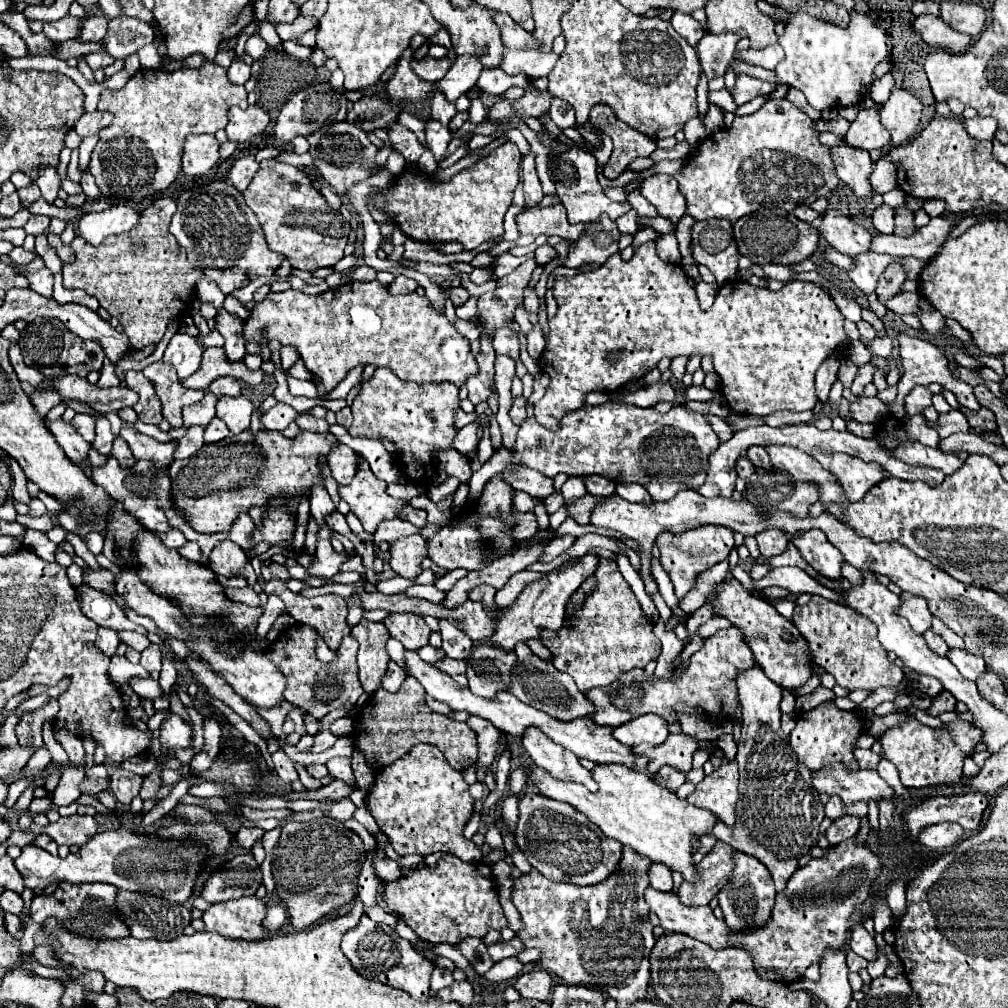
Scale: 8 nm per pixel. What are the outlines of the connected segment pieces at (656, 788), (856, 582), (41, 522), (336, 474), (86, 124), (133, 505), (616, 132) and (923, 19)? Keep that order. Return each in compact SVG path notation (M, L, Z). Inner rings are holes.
M596 764L592 778L598 784L596 792L590 792L586 786L576 782L564 782L550 776L540 766L530 766L528 774L536 790L552 800L566 802L582 812L592 824L596 824L604 836L614 838L626 846L632 846L636 852L652 858L652 862L662 862L674 872L680 872L684 880L696 876L696 866L692 864L692 838L702 838L712 834L716 816L712 812L692 806L688 800L680 800L668 788L656 784L644 774L636 774L620 764Z
M844 562L844 570L842 570L842 574L844 574L844 578L846 578L852 586L862 586L862 584L864 584L864 576L862 576L862 572L858 572L854 566L848 566L846 562Z
M17 514L16 521L20 524L24 524L28 529L35 529L45 533L54 527L51 518L48 515L34 518L28 514Z
M338 444L328 452L328 466L332 470L332 478L340 486L346 486L352 482L354 474L358 472L358 464L360 464L360 456L344 444Z
M86 112L76 124L74 130L78 136L92 136L98 134L102 128L106 128L112 122L112 114L110 112Z
M110 456L104 466L92 468L90 478L92 478L94 484L102 486L112 500L120 502L124 506L124 510L130 512L144 528L156 530L156 532L170 530L170 524L164 516L164 508L172 508L168 470L160 470L160 474L156 474L156 470L152 470L152 466L148 466L148 462L136 462L132 468L124 470L124 468L118 466L116 458Z
M594 106L588 116L588 122L600 128L614 142L614 152L602 168L606 178L618 178L632 160L640 156L650 156L656 150L654 140L640 134L638 130L632 130L628 124L616 120L608 106Z
M918 16L914 28L922 34L924 42L934 48L946 48L960 54L970 46L970 36L952 30L940 16Z

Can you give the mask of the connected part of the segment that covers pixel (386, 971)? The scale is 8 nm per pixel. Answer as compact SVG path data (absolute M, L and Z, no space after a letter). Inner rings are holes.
M362 916L360 924L344 934L342 952L352 962L354 970L360 972L364 978L400 988L420 1002L426 1002L430 998L430 974L434 970L432 962L426 962L426 958L418 954L408 940L396 936L390 926L374 924L368 916Z

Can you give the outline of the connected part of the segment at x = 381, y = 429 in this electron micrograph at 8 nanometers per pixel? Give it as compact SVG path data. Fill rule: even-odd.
M376 368L374 376L368 382L362 382L362 388L350 408L354 414L350 434L366 438L384 436L392 440L400 448L397 462L404 476L416 484L426 484L436 472L432 466L432 448L450 446L456 436L454 412L460 408L460 400L456 386L404 382L392 370ZM428 412L436 418L430 420L426 416Z

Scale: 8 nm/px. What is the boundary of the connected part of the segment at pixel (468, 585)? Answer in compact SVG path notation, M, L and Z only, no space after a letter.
M478 570L468 572L468 576L462 578L462 580L458 580L456 586L446 594L444 606L448 606L448 608L456 608L456 606L464 604L464 602L468 600L468 590L472 590L472 588L478 586L478 584L480 584L480 582L478 582Z

